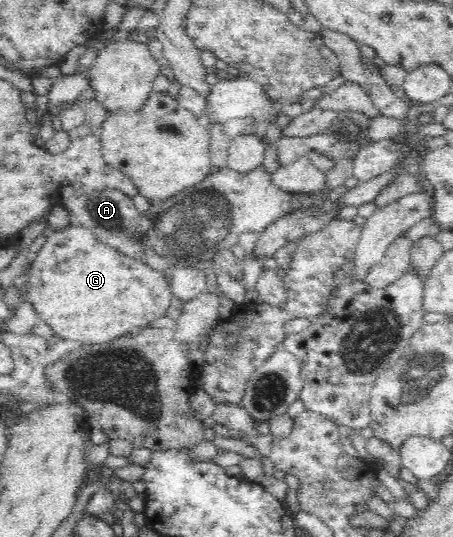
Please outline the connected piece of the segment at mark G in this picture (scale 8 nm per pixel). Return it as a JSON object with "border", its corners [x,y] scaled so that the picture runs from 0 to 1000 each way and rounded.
{"border":[[[161,415],[124,428],[102,445],[97,458],[68,488],[53,551],[79,577],[82,596],[110,607],[115,618],[128,626],[174,633],[190,642],[225,641],[249,635],[256,626],[269,626],[296,607],[318,609],[358,592],[375,574],[382,547],[366,510],[221,451],[194,425]]]}

